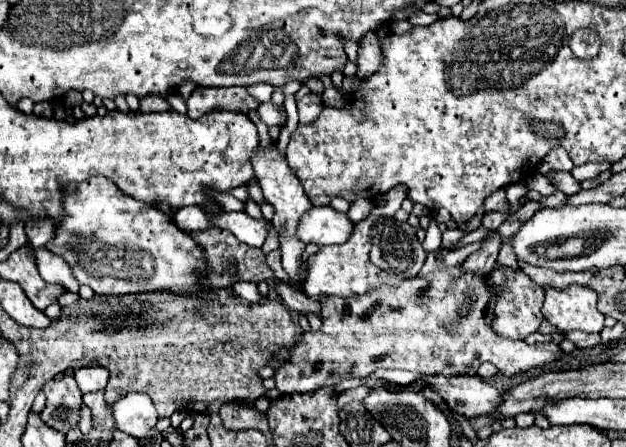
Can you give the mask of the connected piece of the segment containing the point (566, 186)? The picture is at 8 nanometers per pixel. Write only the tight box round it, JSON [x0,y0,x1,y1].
[547,171,581,195]

